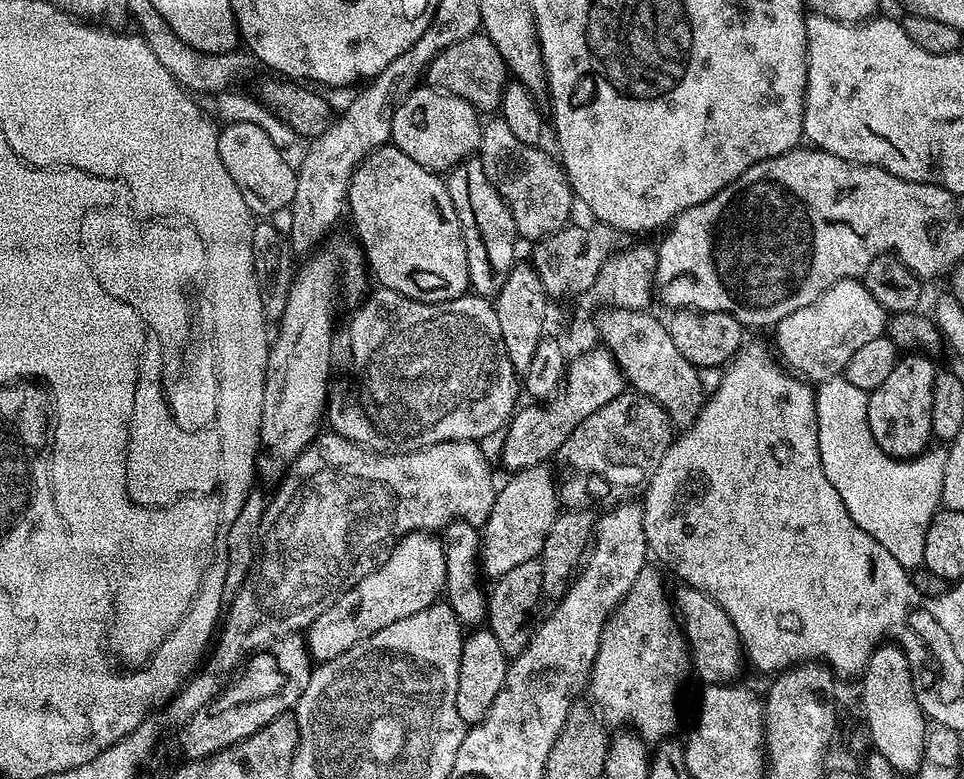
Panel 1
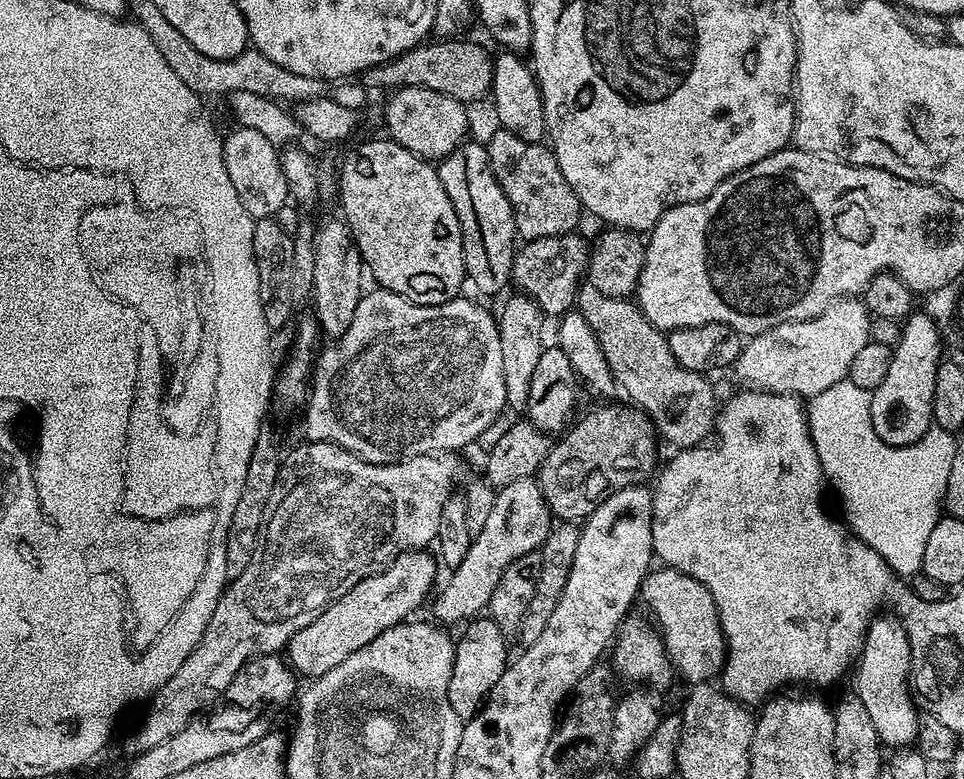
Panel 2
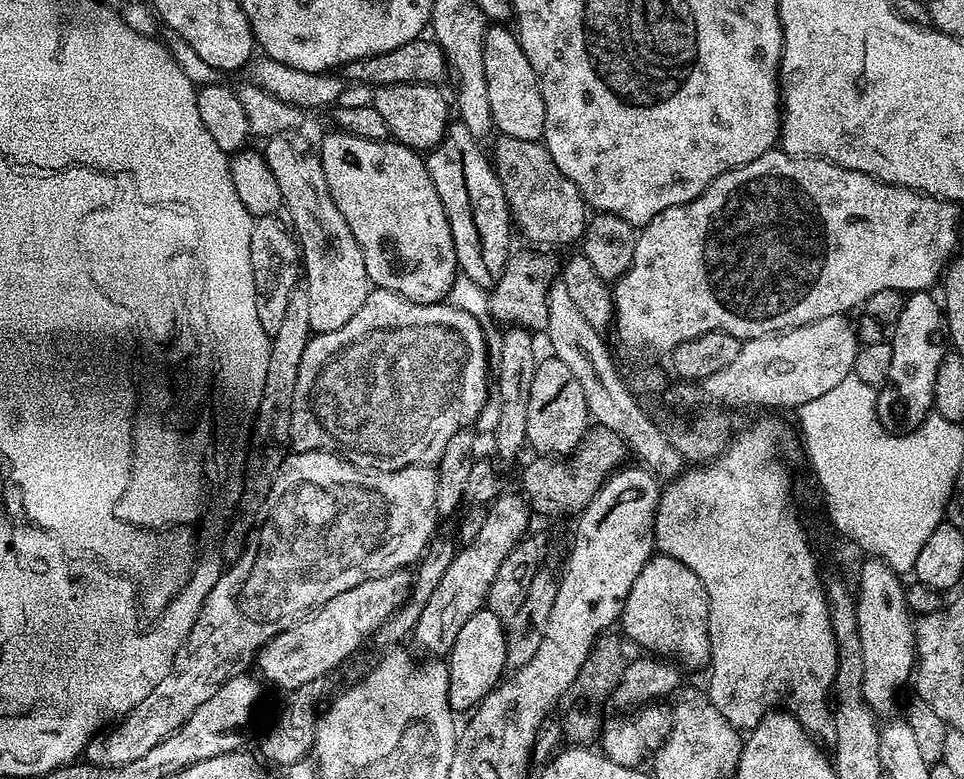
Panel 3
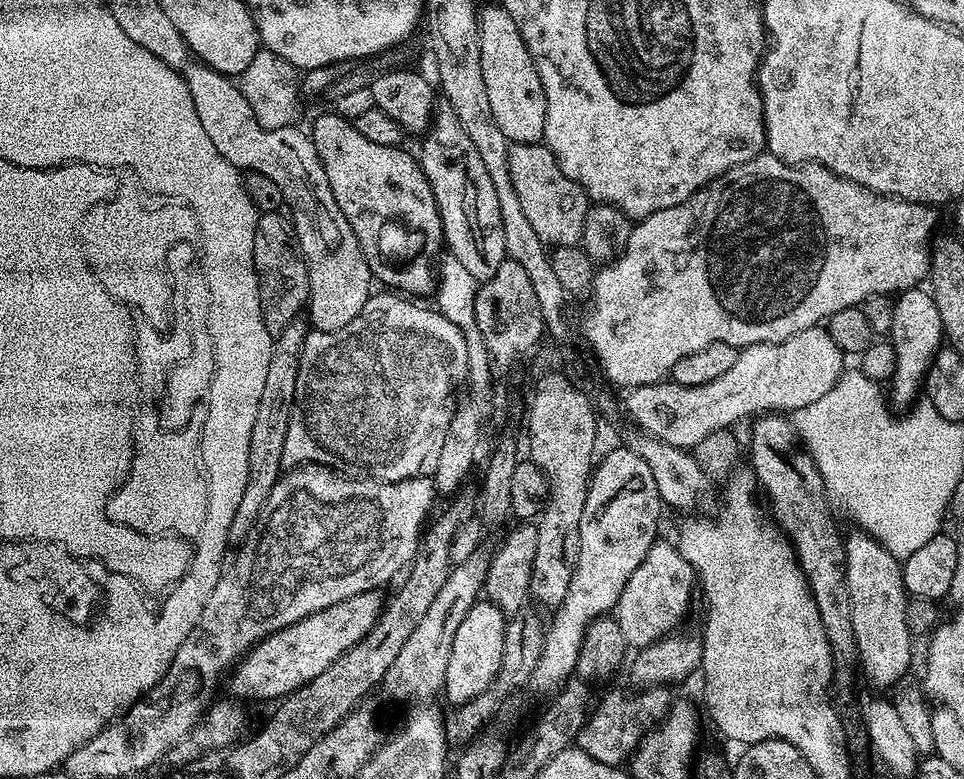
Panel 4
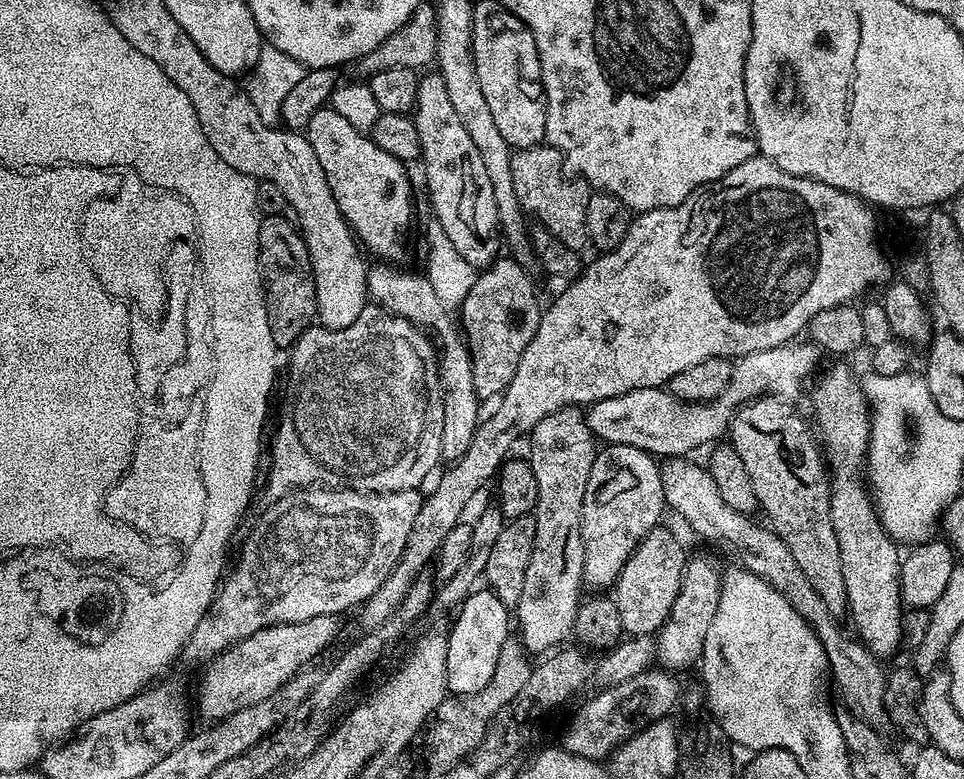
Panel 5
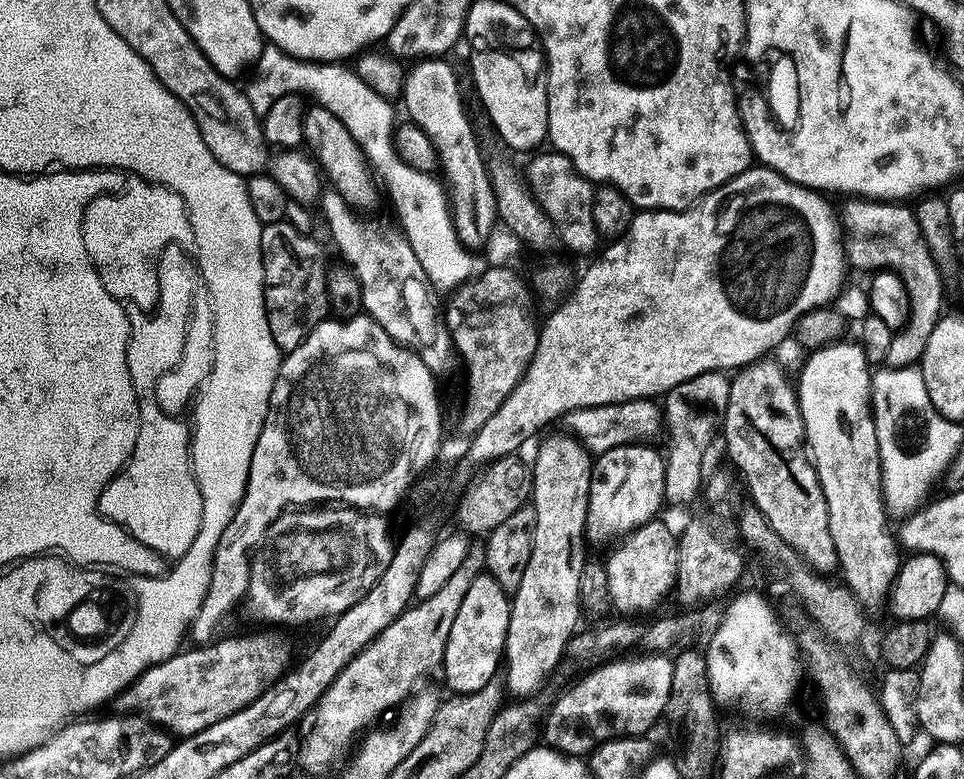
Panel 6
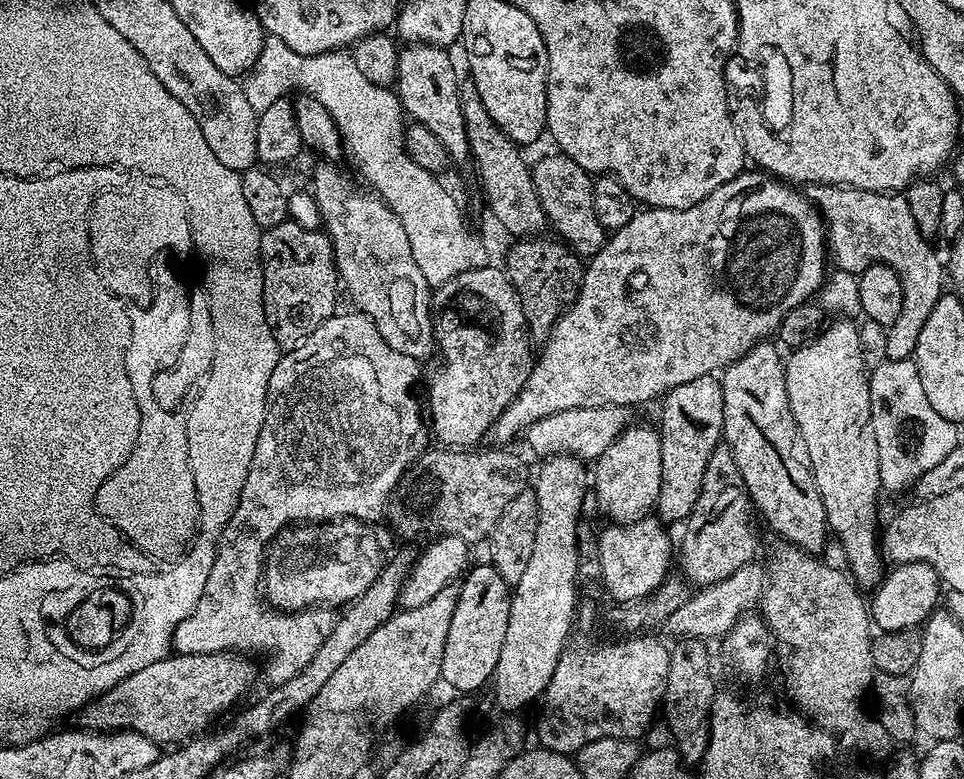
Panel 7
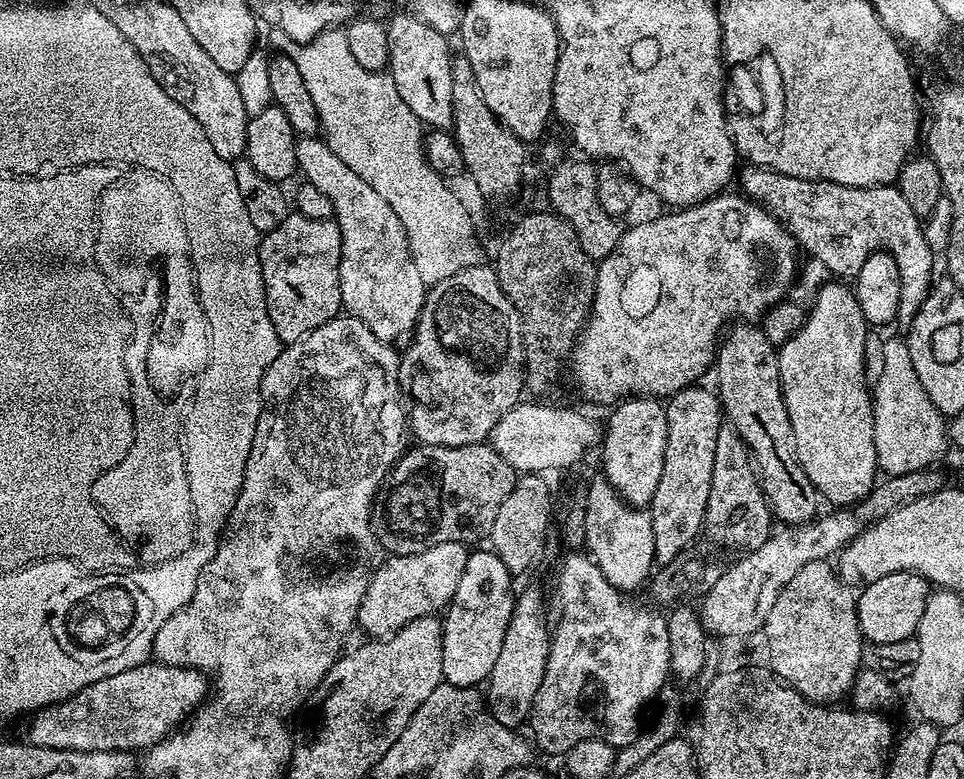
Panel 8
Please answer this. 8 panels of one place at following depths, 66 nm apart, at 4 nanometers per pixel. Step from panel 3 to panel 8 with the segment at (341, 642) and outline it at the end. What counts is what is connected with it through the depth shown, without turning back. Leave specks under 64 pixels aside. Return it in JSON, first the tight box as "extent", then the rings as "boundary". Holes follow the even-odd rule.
{"extent":[27,662,206,752],"boundary":[[[159,662],[139,664],[122,674],[110,674],[110,678],[102,678],[86,686],[71,700],[63,700],[61,704],[52,704],[35,713],[27,721],[27,743],[83,752],[123,752],[131,749],[131,744],[157,744],[164,737],[172,735],[174,730],[181,727],[182,722],[189,719],[190,714],[195,713],[199,705],[205,703],[204,680],[206,681],[205,673],[198,672],[195,668],[179,668]]]}

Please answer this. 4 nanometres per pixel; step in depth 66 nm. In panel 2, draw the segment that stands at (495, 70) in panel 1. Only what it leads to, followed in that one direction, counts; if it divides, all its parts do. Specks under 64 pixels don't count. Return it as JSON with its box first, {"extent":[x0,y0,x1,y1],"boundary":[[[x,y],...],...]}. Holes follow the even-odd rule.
{"extent":[362,38,493,104],"boundary":[[[442,38],[434,42],[421,42],[395,59],[369,68],[362,74],[362,83],[368,90],[380,87],[387,90],[404,87],[437,90],[438,93],[450,94],[465,104],[471,104],[491,91],[493,57],[484,47],[460,39]]]}

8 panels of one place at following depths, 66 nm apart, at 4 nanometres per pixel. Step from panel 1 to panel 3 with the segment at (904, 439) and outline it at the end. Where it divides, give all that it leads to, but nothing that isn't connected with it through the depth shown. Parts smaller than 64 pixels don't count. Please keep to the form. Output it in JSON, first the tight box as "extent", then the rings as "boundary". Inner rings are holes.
{"extent":[876,291,946,434],"boundary":[[[931,291],[911,293],[905,299],[902,314],[898,314],[890,332],[890,374],[886,383],[881,384],[877,391],[876,413],[886,431],[897,434],[913,432],[934,408],[934,378],[938,378],[938,366],[942,366],[942,358],[946,355],[946,329],[942,306],[934,302]]]}

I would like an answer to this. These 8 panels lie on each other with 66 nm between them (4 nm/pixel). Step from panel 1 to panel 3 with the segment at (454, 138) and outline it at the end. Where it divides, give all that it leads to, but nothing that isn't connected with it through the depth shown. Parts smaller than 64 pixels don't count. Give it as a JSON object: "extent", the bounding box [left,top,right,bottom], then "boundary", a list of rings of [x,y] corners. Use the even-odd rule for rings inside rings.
{"extent":[371,83,450,154],"boundary":[[[435,83],[382,85],[373,91],[371,105],[385,119],[391,139],[424,154],[437,148],[448,134],[450,100],[449,97],[447,100],[438,89],[440,88]]]}

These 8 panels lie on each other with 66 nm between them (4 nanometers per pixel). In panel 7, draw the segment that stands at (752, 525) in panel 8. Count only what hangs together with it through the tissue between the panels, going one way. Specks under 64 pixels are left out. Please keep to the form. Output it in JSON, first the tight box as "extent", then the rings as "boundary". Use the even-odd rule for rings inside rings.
{"extent":[678,444,756,589],"boundary":[[[717,444],[708,459],[708,476],[728,476],[716,492],[709,491],[698,498],[692,513],[683,525],[684,537],[678,540],[678,568],[684,580],[697,589],[717,584],[741,571],[756,556],[756,532],[752,529],[754,505],[748,489],[736,477],[734,454],[727,444]]]}

